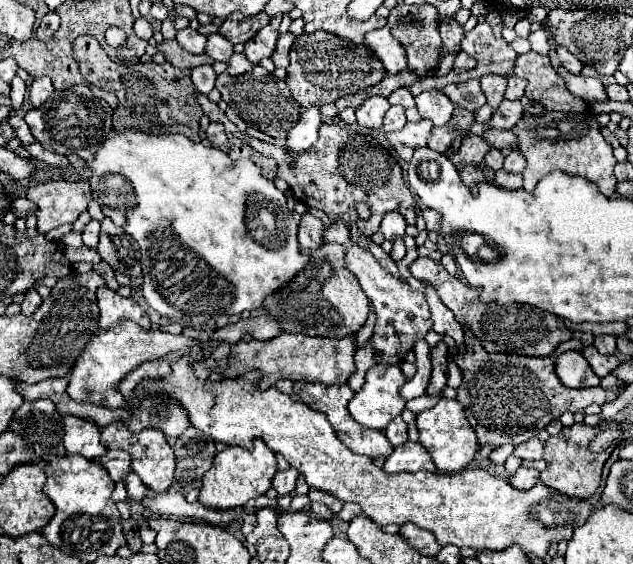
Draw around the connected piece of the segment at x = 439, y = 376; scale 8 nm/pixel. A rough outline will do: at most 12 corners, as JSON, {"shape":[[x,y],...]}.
{"shape":[[448,346],[432,348],[428,396],[440,396],[448,380]]}

